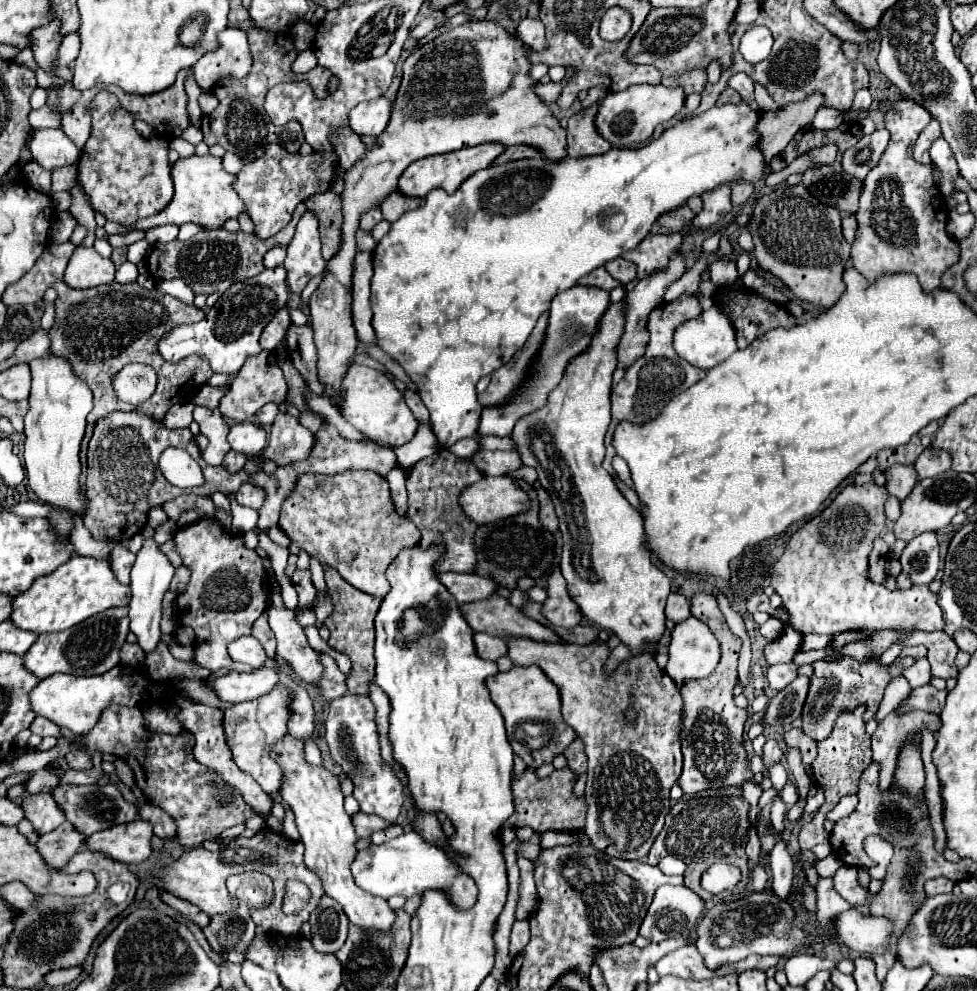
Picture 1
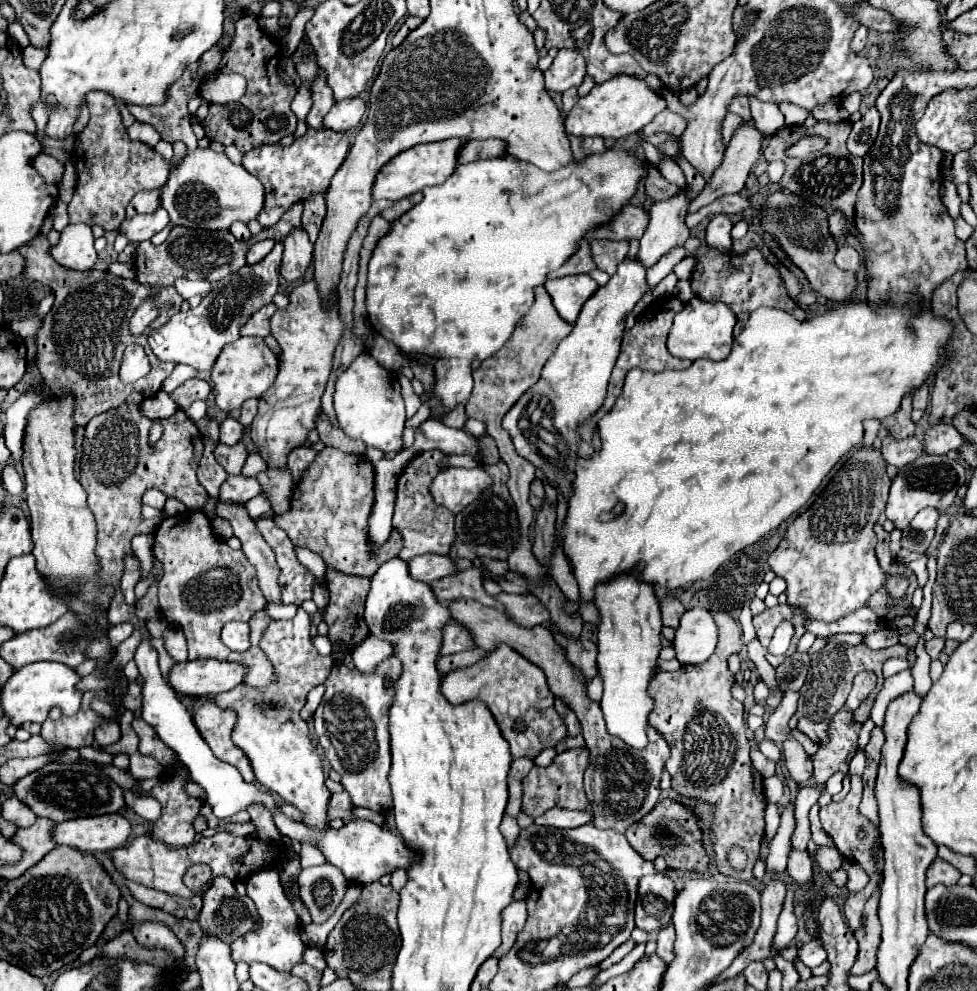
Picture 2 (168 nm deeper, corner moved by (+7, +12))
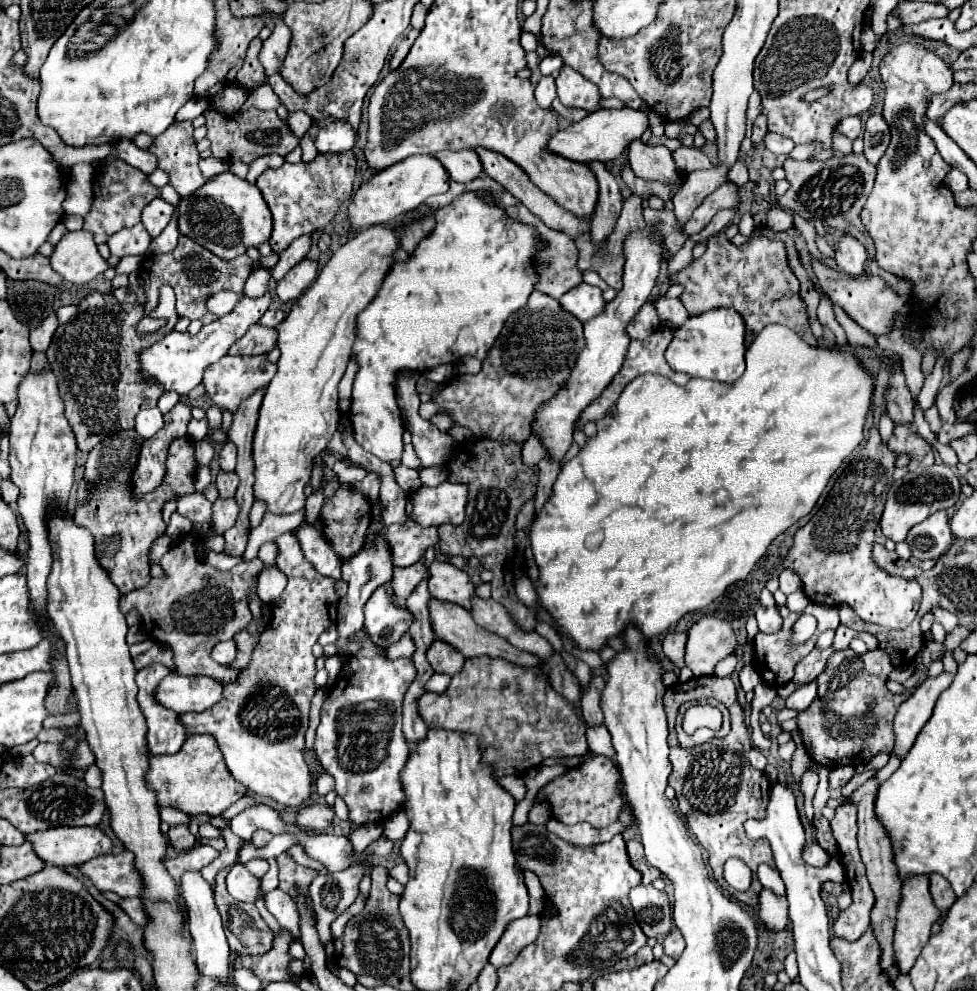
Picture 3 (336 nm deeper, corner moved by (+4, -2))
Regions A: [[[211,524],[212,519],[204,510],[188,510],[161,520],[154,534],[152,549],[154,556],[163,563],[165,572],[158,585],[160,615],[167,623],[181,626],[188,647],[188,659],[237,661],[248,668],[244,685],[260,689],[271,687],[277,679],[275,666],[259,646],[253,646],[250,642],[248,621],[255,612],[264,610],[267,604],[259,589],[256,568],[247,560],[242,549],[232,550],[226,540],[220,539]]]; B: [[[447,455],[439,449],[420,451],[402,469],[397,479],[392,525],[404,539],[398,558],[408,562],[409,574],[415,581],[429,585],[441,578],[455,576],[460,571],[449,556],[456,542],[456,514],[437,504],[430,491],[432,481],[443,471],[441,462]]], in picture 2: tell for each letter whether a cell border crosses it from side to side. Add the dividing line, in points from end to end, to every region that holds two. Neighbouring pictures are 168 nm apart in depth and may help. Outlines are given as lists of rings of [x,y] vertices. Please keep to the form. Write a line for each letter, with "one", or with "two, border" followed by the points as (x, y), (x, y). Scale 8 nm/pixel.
A: two, border (247, 621), (227, 621), (219, 635), (220, 639), (235, 651), (244, 651), (252, 645)
B: two, border (448, 555), (425, 553), (413, 557), (408, 562)

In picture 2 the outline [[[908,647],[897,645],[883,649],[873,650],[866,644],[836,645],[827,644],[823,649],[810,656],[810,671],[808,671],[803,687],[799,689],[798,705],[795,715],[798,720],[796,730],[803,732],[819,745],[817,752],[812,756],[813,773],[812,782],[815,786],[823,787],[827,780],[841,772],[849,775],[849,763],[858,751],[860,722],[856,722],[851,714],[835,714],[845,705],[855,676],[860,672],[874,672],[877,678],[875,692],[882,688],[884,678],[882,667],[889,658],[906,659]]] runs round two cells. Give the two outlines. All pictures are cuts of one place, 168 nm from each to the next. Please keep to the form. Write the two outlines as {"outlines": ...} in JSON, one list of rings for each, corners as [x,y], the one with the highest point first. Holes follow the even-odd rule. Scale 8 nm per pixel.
{"outlines":[[[[863,643],[856,646],[827,644],[823,649],[815,652],[810,656],[810,671],[808,671],[805,683],[798,691],[799,698],[795,715],[799,721],[796,730],[809,736],[818,745],[827,743],[829,721],[845,705],[849,693],[851,693],[855,676],[864,671],[874,672],[877,678],[874,690],[877,692],[882,688],[882,682],[884,682],[883,663],[889,658],[906,659],[907,650],[909,648],[901,643],[883,650],[873,650]]],[[[835,714],[828,725],[828,741],[819,745],[812,756],[812,782],[823,787],[827,780],[841,772],[849,775],[849,763],[858,751],[860,722],[856,722],[851,714]]]]}

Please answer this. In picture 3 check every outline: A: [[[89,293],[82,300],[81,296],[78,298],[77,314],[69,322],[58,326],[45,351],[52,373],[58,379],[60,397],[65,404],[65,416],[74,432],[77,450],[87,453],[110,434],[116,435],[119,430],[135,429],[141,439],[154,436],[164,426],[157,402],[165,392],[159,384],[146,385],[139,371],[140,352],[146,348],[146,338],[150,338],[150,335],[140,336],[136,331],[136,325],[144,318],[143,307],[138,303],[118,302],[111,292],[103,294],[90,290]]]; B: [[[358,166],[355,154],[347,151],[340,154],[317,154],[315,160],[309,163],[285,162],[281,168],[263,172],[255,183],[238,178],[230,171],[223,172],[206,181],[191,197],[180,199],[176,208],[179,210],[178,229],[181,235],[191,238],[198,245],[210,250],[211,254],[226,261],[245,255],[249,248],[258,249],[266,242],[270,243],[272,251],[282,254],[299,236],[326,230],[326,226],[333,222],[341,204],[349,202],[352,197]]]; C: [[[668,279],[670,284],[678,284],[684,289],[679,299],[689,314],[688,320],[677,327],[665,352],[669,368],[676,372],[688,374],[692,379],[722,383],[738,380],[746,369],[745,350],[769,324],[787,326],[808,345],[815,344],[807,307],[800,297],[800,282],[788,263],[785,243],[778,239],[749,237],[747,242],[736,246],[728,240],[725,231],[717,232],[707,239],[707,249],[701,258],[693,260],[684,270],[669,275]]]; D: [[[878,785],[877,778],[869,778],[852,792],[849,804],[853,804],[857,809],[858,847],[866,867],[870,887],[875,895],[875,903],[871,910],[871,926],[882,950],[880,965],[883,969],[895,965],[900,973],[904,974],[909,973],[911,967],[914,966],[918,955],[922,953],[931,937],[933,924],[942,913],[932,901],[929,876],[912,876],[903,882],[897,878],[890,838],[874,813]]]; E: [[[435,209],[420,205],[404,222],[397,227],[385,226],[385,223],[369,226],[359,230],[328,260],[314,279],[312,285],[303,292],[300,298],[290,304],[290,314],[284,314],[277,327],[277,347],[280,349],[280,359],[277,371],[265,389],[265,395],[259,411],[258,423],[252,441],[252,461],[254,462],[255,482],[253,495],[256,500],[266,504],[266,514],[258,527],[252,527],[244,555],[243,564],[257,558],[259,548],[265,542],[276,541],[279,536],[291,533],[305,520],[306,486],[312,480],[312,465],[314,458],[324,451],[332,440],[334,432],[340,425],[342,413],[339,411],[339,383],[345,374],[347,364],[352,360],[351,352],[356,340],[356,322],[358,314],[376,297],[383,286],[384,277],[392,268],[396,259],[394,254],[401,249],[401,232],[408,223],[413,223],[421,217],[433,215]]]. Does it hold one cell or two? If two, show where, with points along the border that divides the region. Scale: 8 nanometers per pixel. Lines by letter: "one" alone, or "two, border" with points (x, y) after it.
A: two, border (156, 407), (142, 409), (134, 418), (135, 428)
B: two, border (255, 183), (261, 191), (272, 216), (272, 229), (269, 241)
C: two, border (689, 316), (716, 307), (733, 307), (744, 321), (744, 344), (746, 347)
D: two, border (902, 882), (900, 885), (901, 898), (897, 906), (892, 944), (895, 964)
E: two, border (303, 509), (301, 508), (288, 514), (266, 513)

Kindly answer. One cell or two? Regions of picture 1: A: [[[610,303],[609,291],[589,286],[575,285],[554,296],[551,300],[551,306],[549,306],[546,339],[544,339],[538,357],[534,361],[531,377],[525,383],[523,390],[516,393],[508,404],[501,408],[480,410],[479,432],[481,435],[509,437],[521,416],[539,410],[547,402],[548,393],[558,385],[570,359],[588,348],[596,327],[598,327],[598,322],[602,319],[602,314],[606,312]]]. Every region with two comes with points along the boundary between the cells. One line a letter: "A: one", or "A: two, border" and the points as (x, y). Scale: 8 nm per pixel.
A: one

